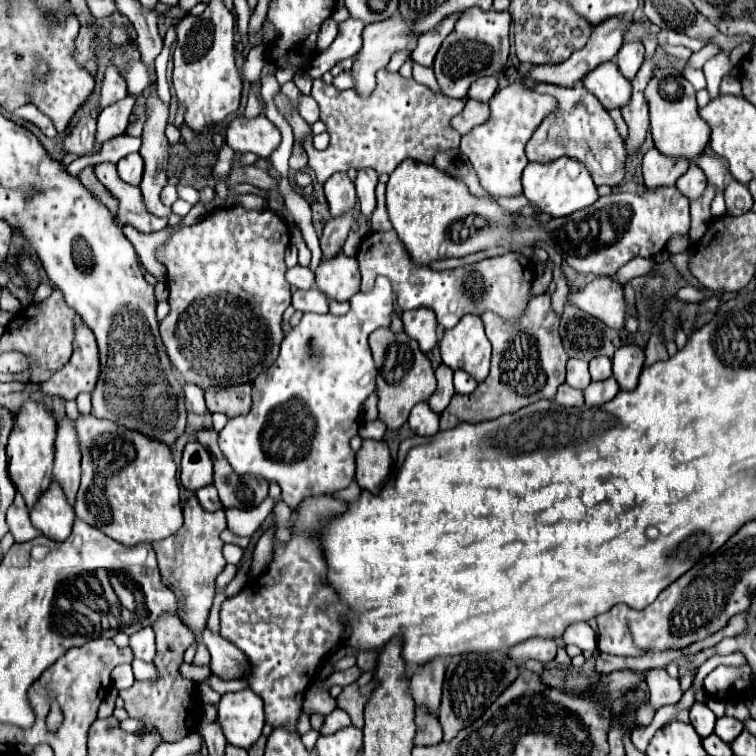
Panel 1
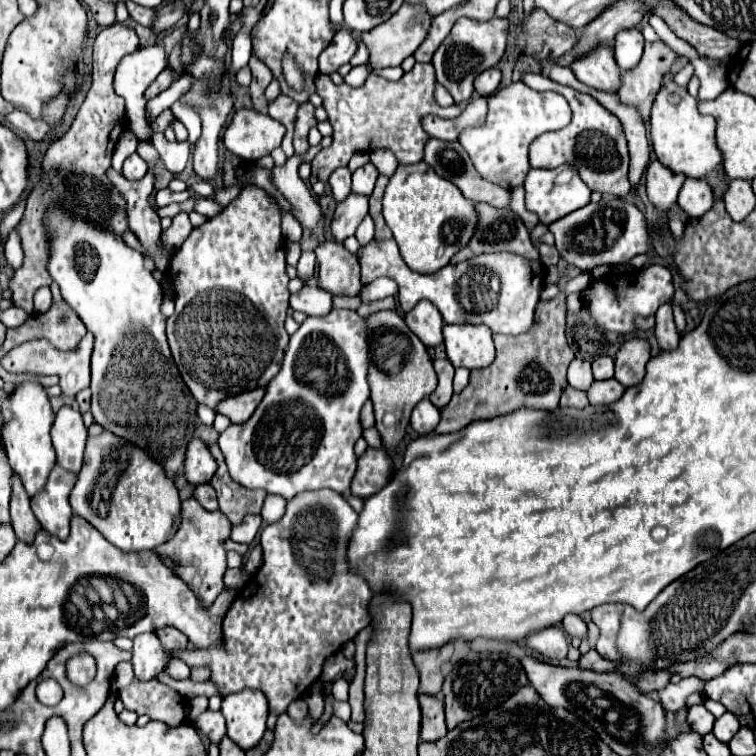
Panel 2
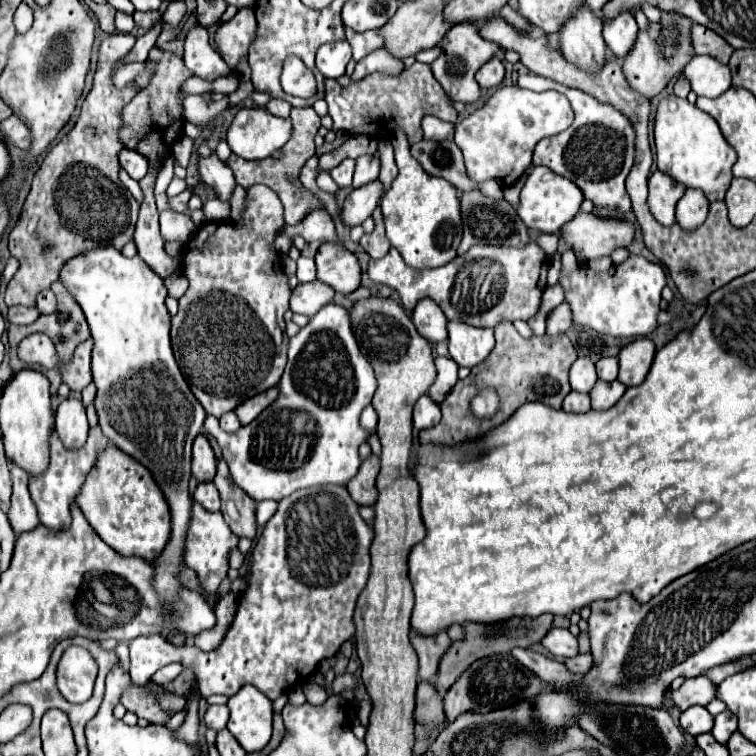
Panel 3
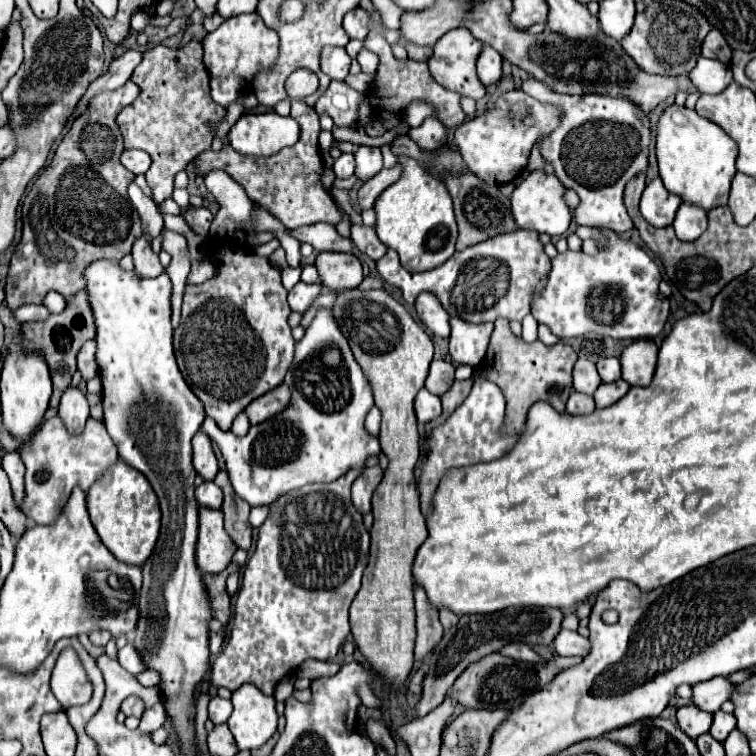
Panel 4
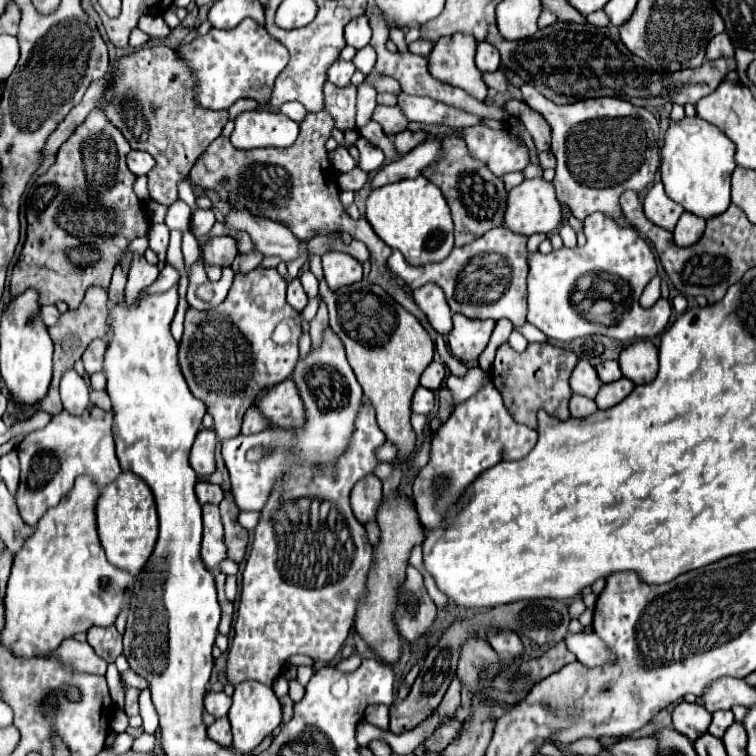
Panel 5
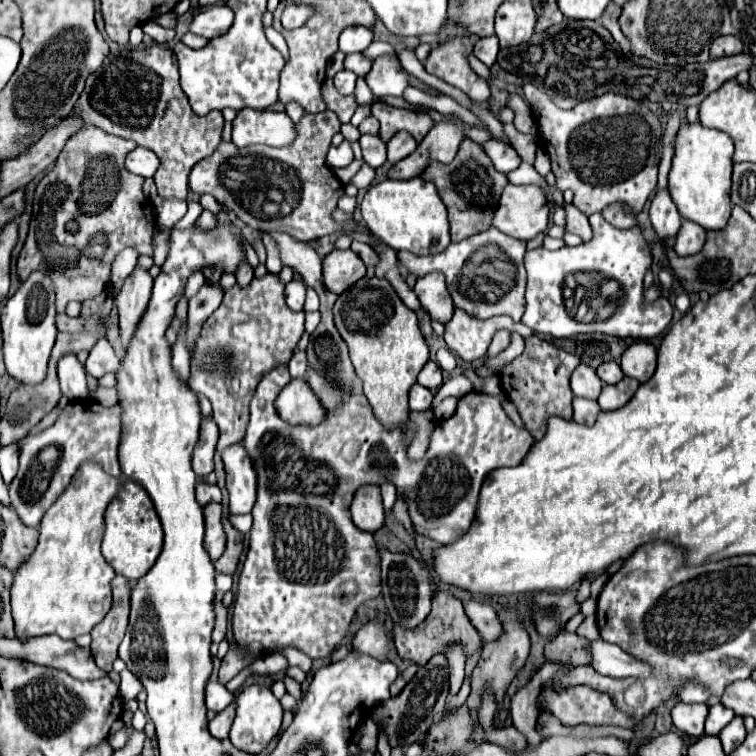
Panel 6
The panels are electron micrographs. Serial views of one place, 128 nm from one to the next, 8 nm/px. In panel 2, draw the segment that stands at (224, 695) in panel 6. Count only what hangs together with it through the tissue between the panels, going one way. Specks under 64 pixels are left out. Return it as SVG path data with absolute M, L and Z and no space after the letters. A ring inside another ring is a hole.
M202 712L196 720L194 720L194 726L214 744L218 744L224 736L226 736L226 720L220 712Z

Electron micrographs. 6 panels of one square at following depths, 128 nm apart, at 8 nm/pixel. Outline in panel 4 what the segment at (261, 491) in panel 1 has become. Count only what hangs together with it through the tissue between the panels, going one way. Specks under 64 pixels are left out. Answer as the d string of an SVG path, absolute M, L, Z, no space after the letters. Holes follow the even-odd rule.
M220 470L220 472L216 474L214 482L216 482L216 484L222 488L222 492L224 492L222 512L224 512L226 532L228 532L230 538L238 544L238 548L250 550L250 546L252 546L252 524L248 522L250 506L234 494L226 470Z

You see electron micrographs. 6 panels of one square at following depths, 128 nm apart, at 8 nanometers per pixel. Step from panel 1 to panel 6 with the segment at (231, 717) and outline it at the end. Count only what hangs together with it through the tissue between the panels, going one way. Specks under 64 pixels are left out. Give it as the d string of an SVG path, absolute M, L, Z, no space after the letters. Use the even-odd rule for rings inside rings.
M260 684L244 686L244 690L236 696L236 718L230 730L230 742L242 752L258 754L278 734L280 724L282 724L282 706L278 698L272 694L272 690Z

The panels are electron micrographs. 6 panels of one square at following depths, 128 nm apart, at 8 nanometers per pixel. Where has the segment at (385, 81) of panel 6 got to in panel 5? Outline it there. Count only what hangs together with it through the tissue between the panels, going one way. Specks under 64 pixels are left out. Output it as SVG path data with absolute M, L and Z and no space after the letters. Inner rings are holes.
M370 72L364 80L364 84L358 86L358 98L356 98L356 128L362 128L370 122L374 106L376 106L376 90L372 86L372 80L376 80L380 74Z

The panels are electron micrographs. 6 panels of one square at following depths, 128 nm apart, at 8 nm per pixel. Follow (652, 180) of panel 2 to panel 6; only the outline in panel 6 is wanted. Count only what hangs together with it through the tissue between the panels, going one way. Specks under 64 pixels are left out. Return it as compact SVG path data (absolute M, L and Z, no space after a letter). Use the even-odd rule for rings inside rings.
M658 190L654 194L654 198L650 202L650 220L652 220L652 226L660 240L676 236L676 232L682 224L682 218L666 190Z

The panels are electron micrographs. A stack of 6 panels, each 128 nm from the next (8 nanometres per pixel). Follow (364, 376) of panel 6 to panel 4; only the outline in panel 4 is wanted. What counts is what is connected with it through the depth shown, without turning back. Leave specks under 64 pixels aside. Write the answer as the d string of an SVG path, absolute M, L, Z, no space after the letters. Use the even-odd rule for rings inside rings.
M358 288L338 292L332 308L336 322L350 342L350 348L364 368L376 406L382 412L380 446L388 456L388 468L372 498L374 526L370 530L370 562L364 570L362 588L350 606L352 636L368 660L370 668L396 692L406 684L414 664L414 580L412 562L420 544L428 538L426 522L420 512L420 492L414 480L414 464L420 456L420 436L414 416L414 398L428 376L434 356L430 336L384 290L362 292Z

